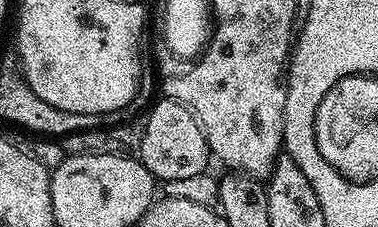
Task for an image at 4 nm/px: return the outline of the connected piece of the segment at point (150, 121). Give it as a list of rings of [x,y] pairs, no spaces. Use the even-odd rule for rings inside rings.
[[[166,97],[160,99],[155,108],[152,106],[146,112],[147,124],[143,127],[143,140],[139,143],[138,158],[156,180],[195,179],[206,169],[207,159],[212,158],[212,153],[199,128],[199,122],[191,114],[189,107],[183,107],[175,100]]]

